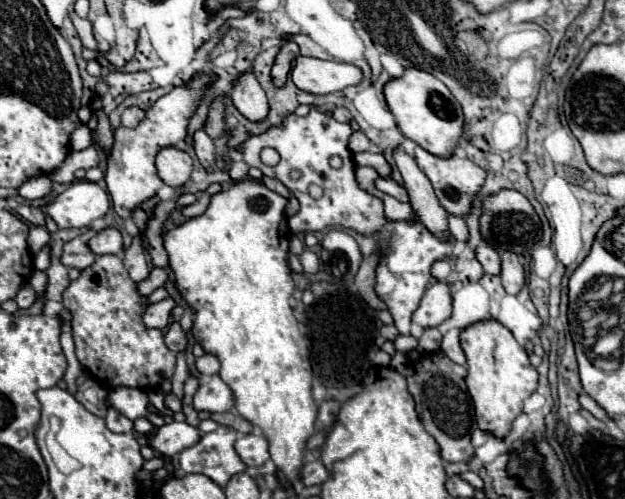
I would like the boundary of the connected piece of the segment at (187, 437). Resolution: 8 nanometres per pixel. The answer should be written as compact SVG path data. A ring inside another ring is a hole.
M171 422L157 428L151 446L163 456L177 456L185 448L191 448L199 442L201 432L187 422Z

